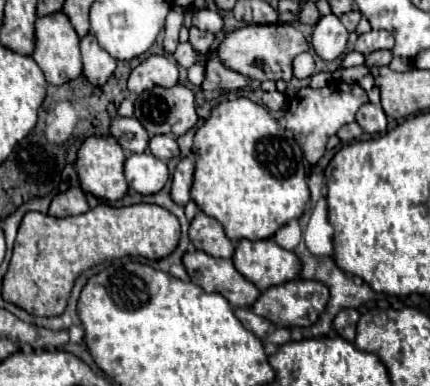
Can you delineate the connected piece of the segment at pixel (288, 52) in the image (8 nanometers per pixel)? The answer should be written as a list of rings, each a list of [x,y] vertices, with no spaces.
[[[263,24],[263,26],[243,26],[225,34],[223,42],[217,48],[217,56],[223,66],[253,78],[253,80],[285,80],[293,78],[293,58],[309,50],[305,36],[291,24]]]

